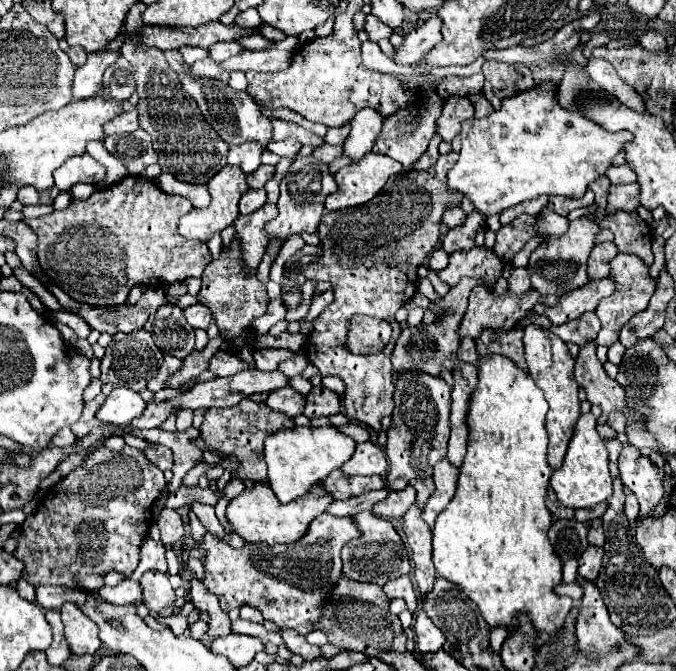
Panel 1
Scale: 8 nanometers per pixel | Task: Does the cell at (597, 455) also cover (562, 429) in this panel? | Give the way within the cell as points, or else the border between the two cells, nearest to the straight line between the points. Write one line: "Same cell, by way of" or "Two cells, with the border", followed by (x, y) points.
Two cells, with the border (554, 471), (557, 471), (563, 465), (575, 426), (582, 414)

